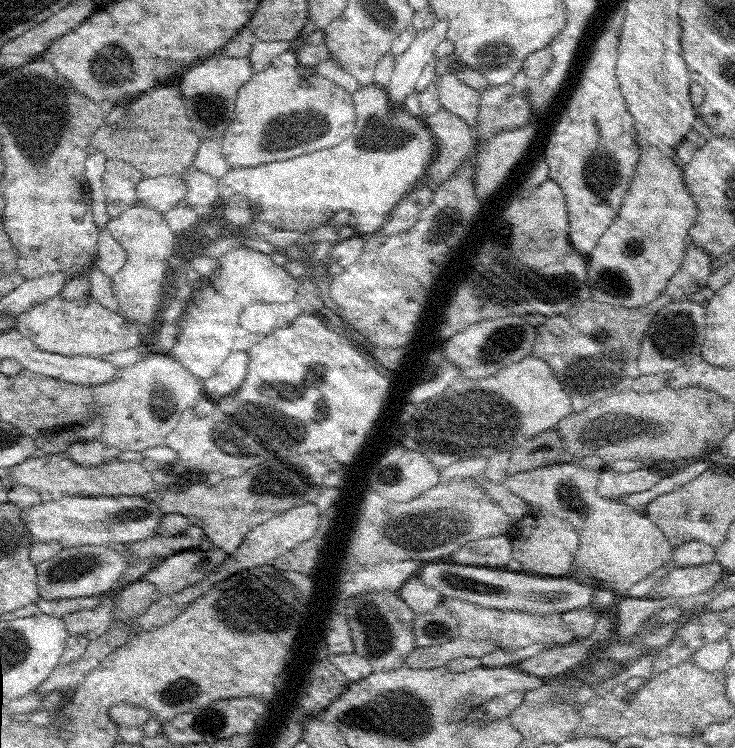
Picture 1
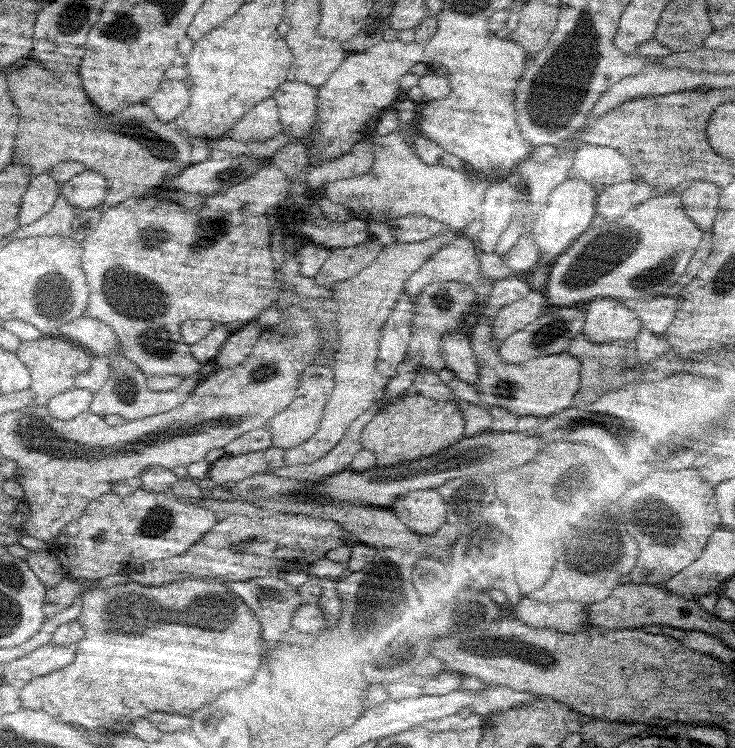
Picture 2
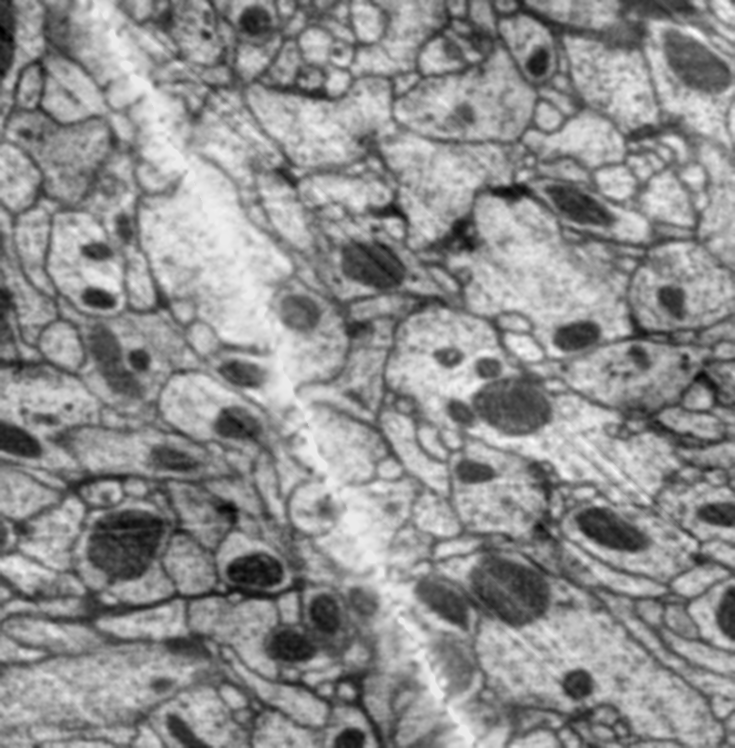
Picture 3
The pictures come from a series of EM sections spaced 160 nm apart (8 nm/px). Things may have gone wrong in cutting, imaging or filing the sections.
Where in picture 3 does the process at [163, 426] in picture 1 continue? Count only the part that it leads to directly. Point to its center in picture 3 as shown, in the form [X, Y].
[637, 376]

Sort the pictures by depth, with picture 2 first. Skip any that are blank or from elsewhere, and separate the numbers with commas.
2, 3, 1

